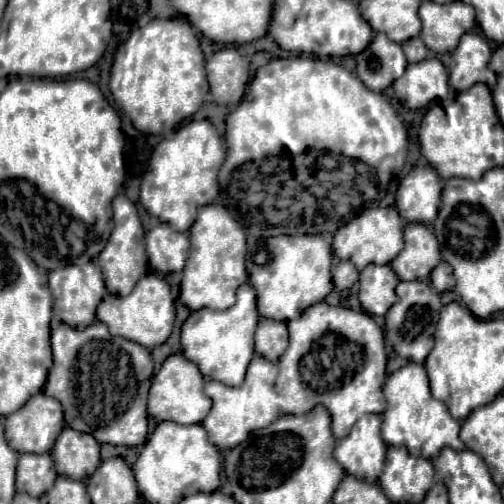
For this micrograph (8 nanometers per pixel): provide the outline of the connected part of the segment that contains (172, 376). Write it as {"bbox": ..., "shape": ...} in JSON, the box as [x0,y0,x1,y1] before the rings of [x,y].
{"bbox":[148,353,212,425],"shape":[[[182,353],[170,355],[160,371],[152,377],[152,387],[148,393],[148,415],[156,421],[176,421],[182,425],[202,423],[212,407],[212,399],[204,393],[204,377],[200,369],[188,361]]]}

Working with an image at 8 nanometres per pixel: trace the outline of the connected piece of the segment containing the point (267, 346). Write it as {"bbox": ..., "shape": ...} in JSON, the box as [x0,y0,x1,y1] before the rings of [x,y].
{"bbox":[256,319,288,363],"shape":[[[260,319],[258,329],[256,329],[256,353],[276,363],[282,357],[286,347],[288,347],[286,323],[272,321],[272,319]]]}

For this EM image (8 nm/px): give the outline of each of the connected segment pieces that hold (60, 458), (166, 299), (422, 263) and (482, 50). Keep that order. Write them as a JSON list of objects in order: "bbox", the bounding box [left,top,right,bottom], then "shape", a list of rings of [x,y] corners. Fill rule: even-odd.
[{"bbox":[52,427,100,481],"shape":[[[64,427],[52,449],[58,475],[82,481],[100,465],[100,445],[88,433]]]},{"bbox":[96,273,176,349],"shape":[[[152,273],[142,277],[136,283],[134,291],[126,297],[116,297],[116,295],[106,293],[102,303],[96,309],[96,317],[108,325],[112,335],[120,335],[124,339],[136,341],[136,343],[144,345],[146,349],[152,349],[168,339],[168,335],[172,333],[174,315],[176,315],[174,299],[170,295],[168,281],[158,275],[152,275]]]},{"bbox":[390,223,440,281],"shape":[[[410,223],[404,229],[404,249],[390,263],[400,281],[428,279],[430,271],[440,263],[440,249],[434,231],[428,225]]]},{"bbox":[450,33,496,91],"shape":[[[466,33],[460,39],[460,45],[452,53],[452,63],[450,63],[450,87],[454,85],[456,91],[466,91],[474,83],[482,81],[490,87],[496,85],[496,75],[488,67],[490,63],[490,47],[484,37],[476,33]]]}]

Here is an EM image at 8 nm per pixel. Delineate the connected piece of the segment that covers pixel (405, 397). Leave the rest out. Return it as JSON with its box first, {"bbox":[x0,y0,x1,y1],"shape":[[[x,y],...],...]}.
{"bbox":[382,363,464,459],"shape":[[[408,363],[402,369],[388,375],[384,385],[386,411],[382,413],[382,437],[386,445],[406,447],[414,457],[436,459],[440,449],[464,449],[460,441],[460,423],[448,413],[448,407],[442,401],[436,401],[430,393],[428,373],[420,363]]]}

